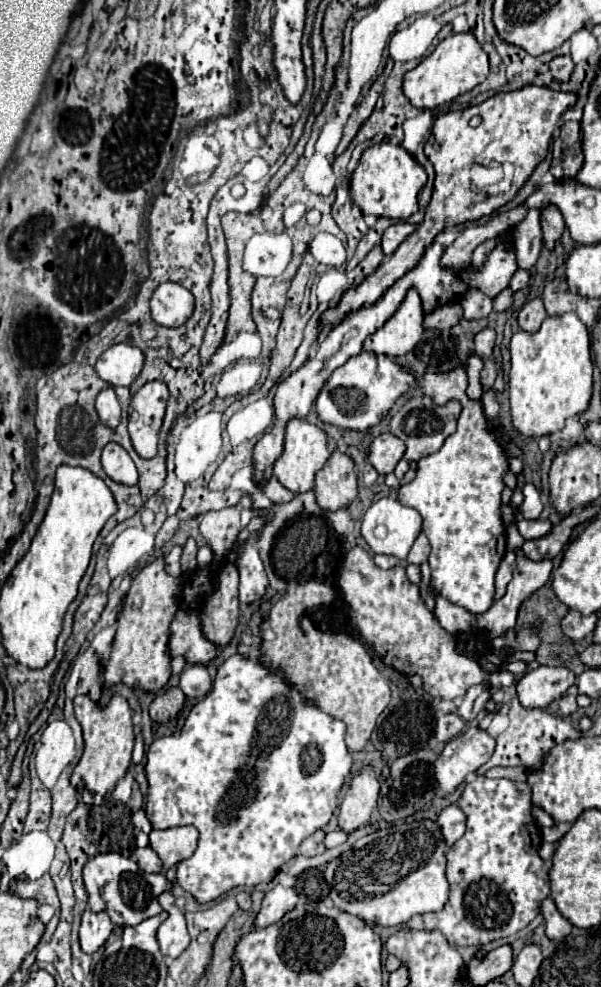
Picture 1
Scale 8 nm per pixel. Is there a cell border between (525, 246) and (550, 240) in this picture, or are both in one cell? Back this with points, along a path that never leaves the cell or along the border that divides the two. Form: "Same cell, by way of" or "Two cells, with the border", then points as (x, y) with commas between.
Two cells, with the border (541, 209), (544, 211), (544, 216), (541, 217), (541, 227), (543, 232), (544, 244)

